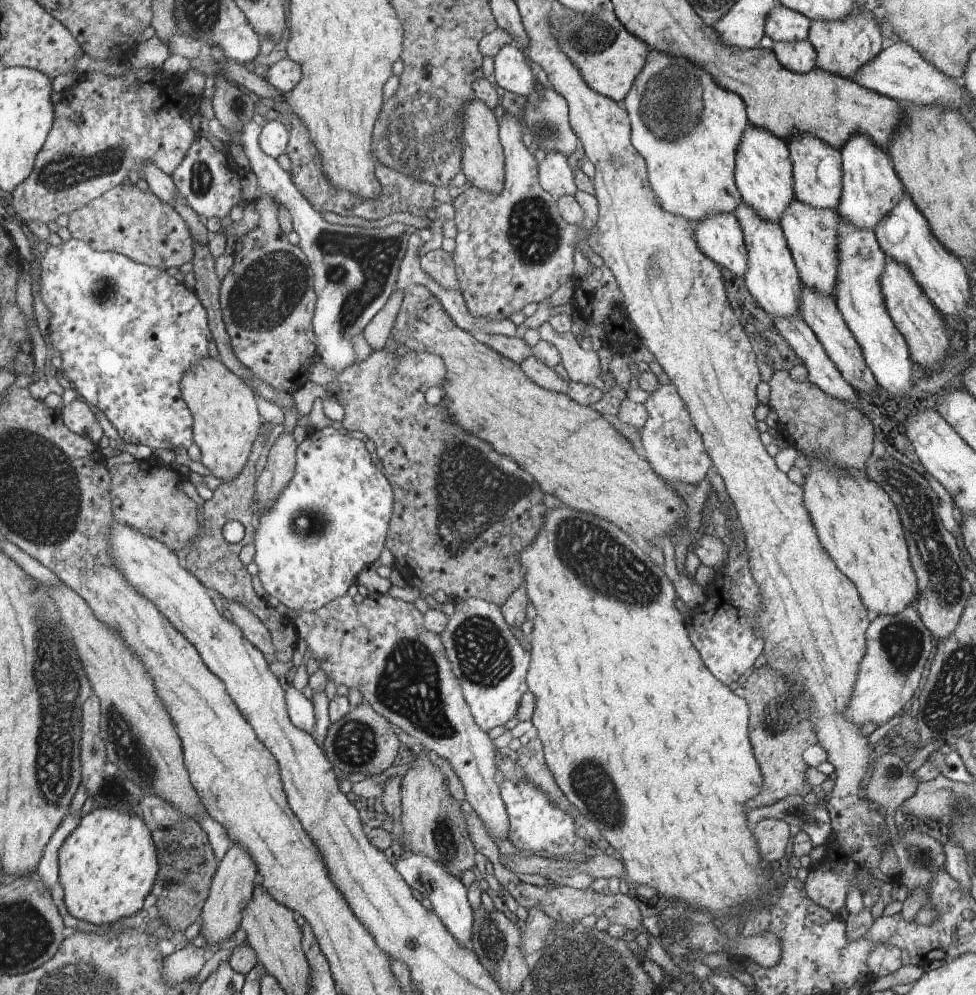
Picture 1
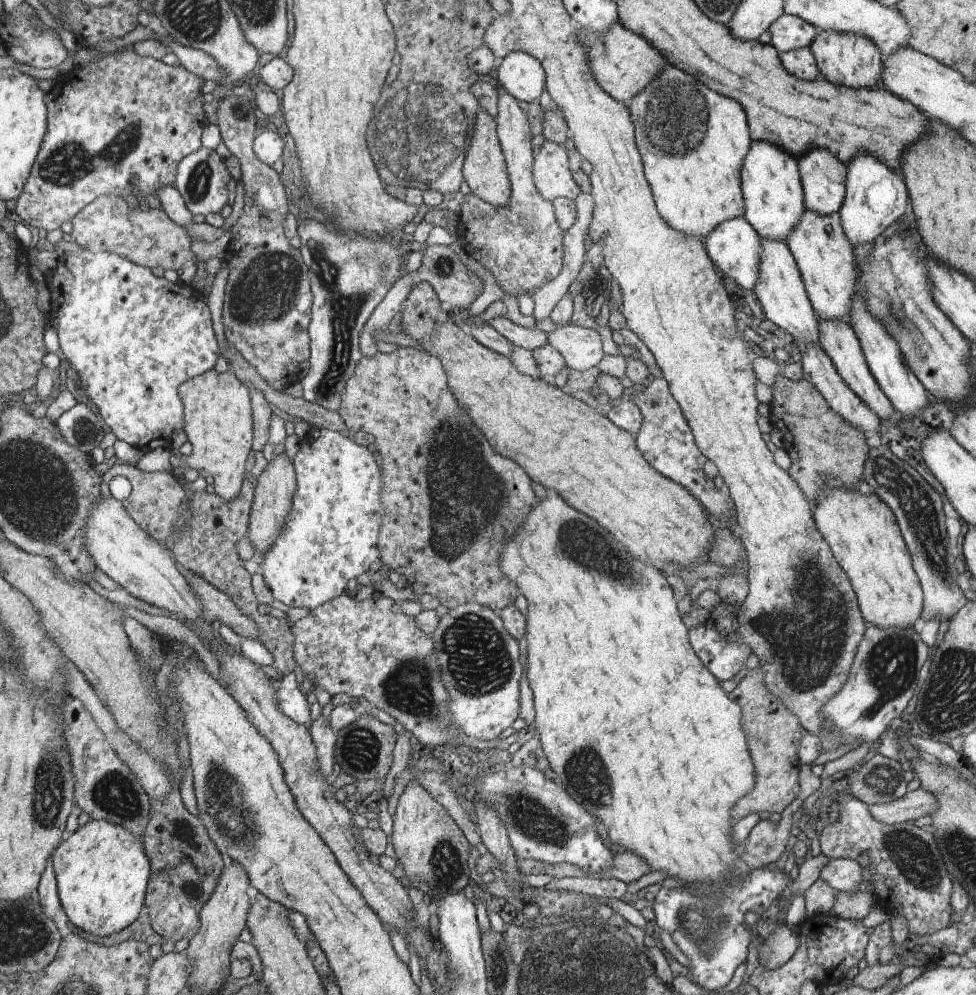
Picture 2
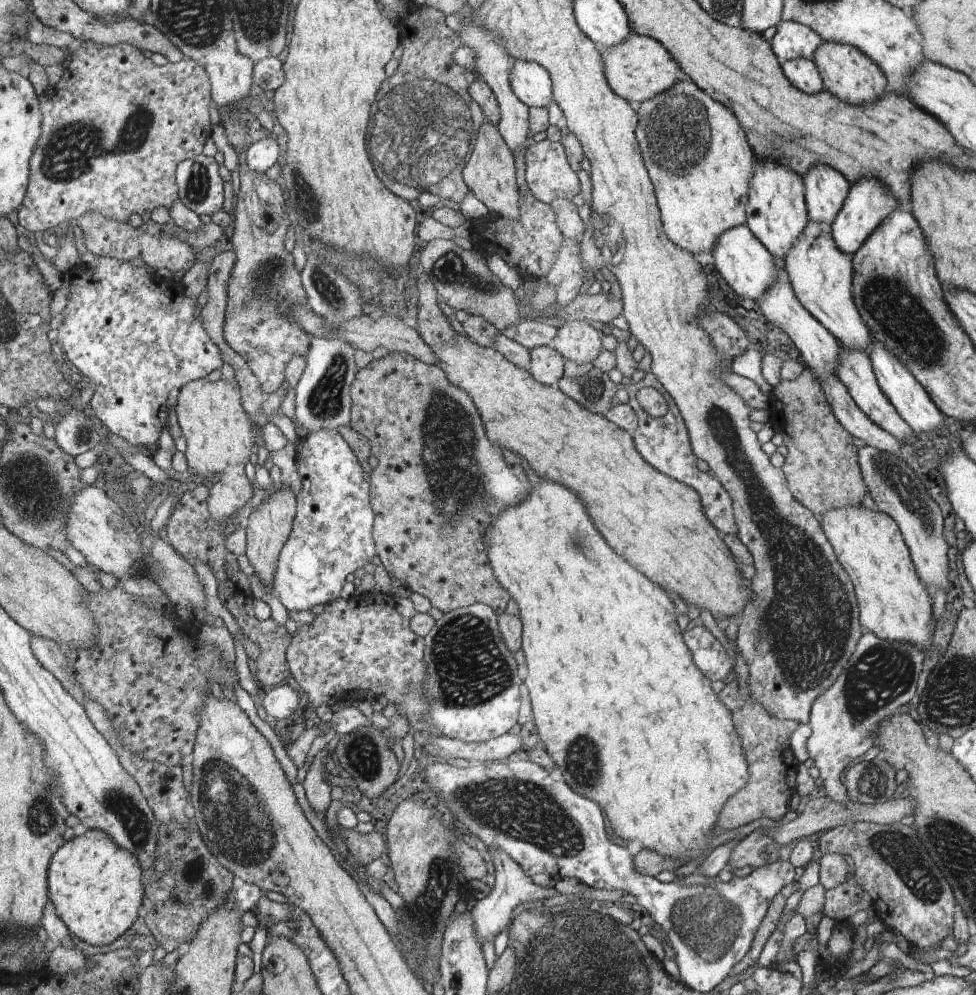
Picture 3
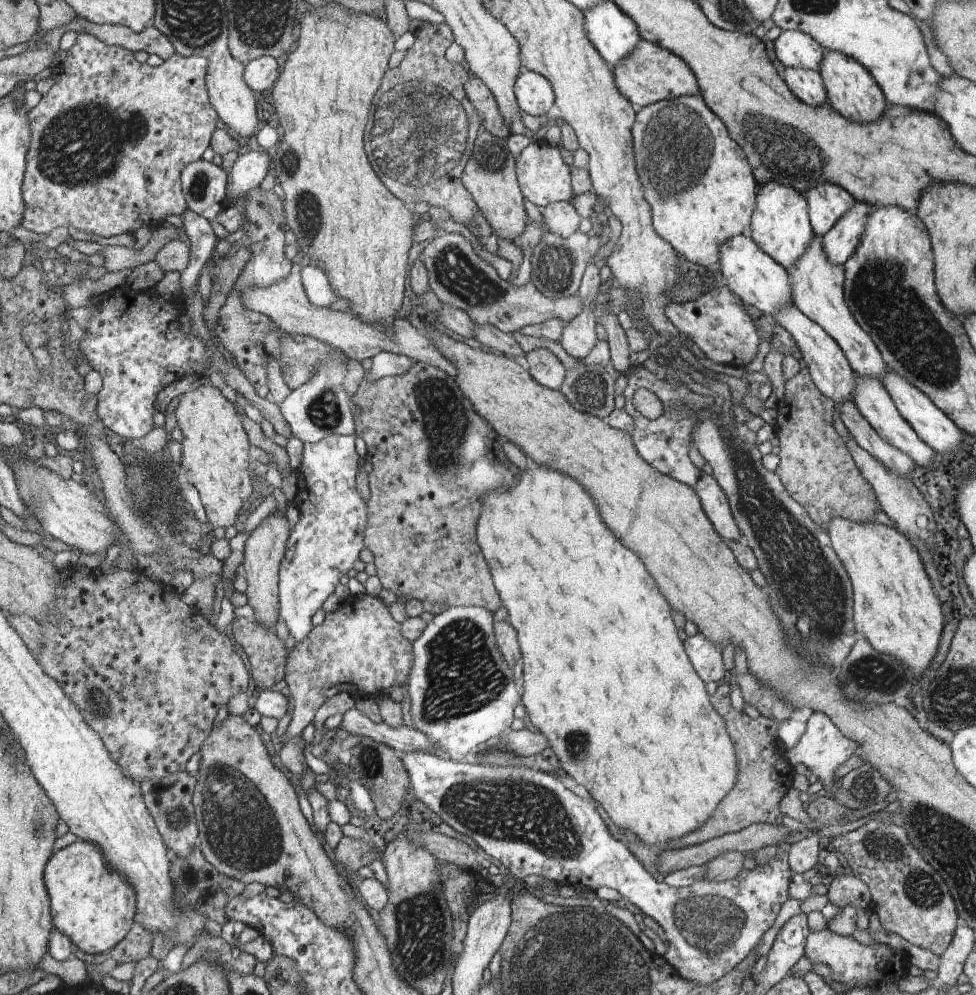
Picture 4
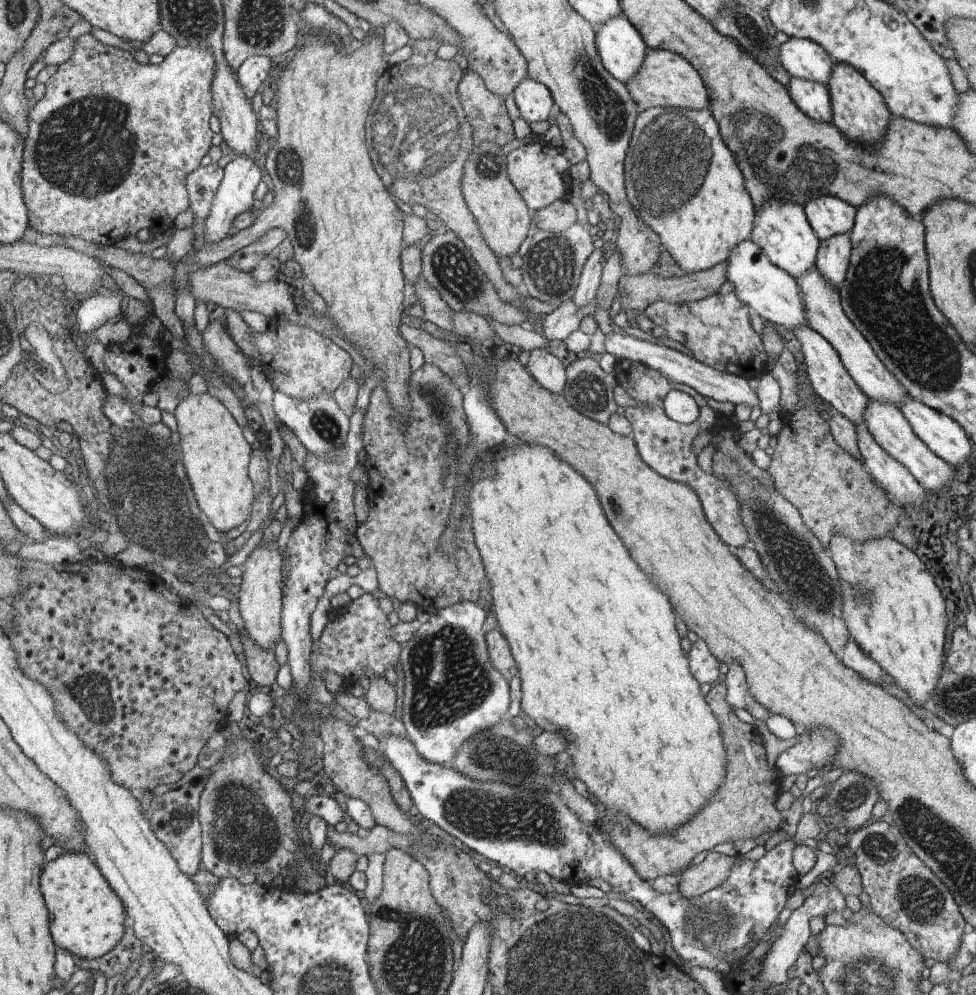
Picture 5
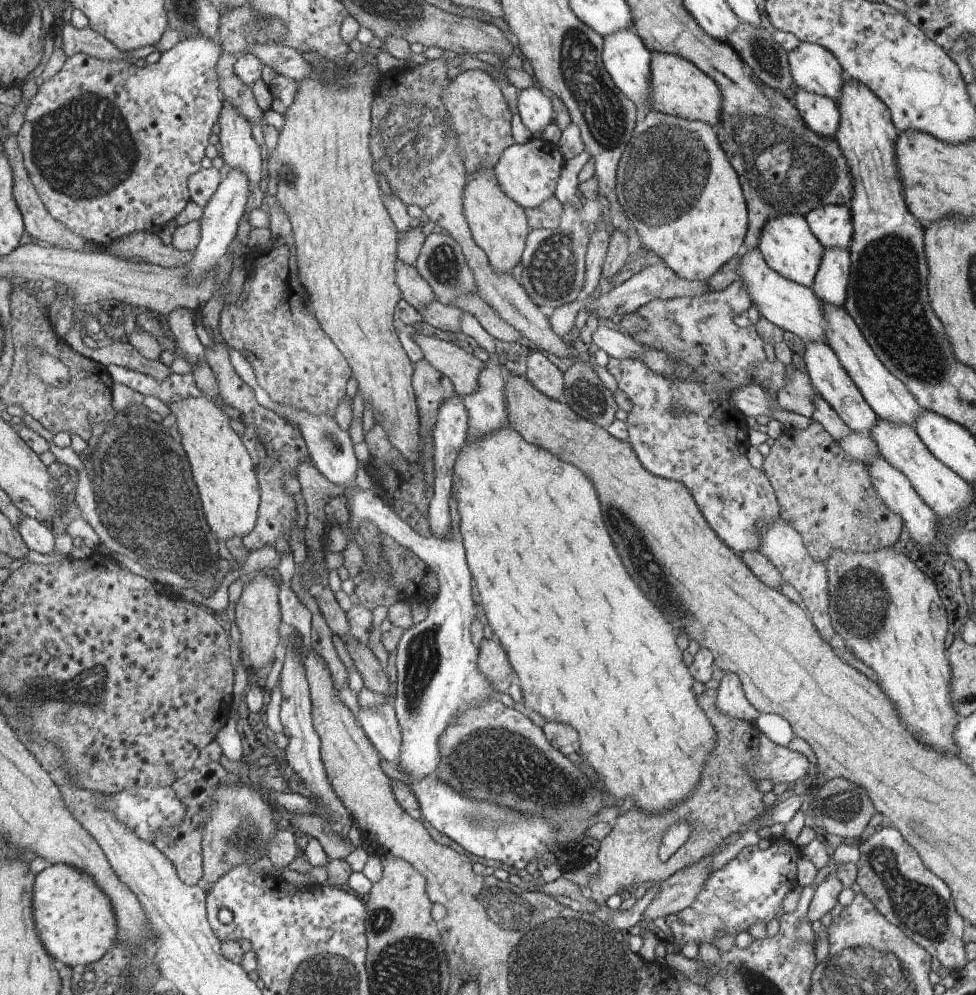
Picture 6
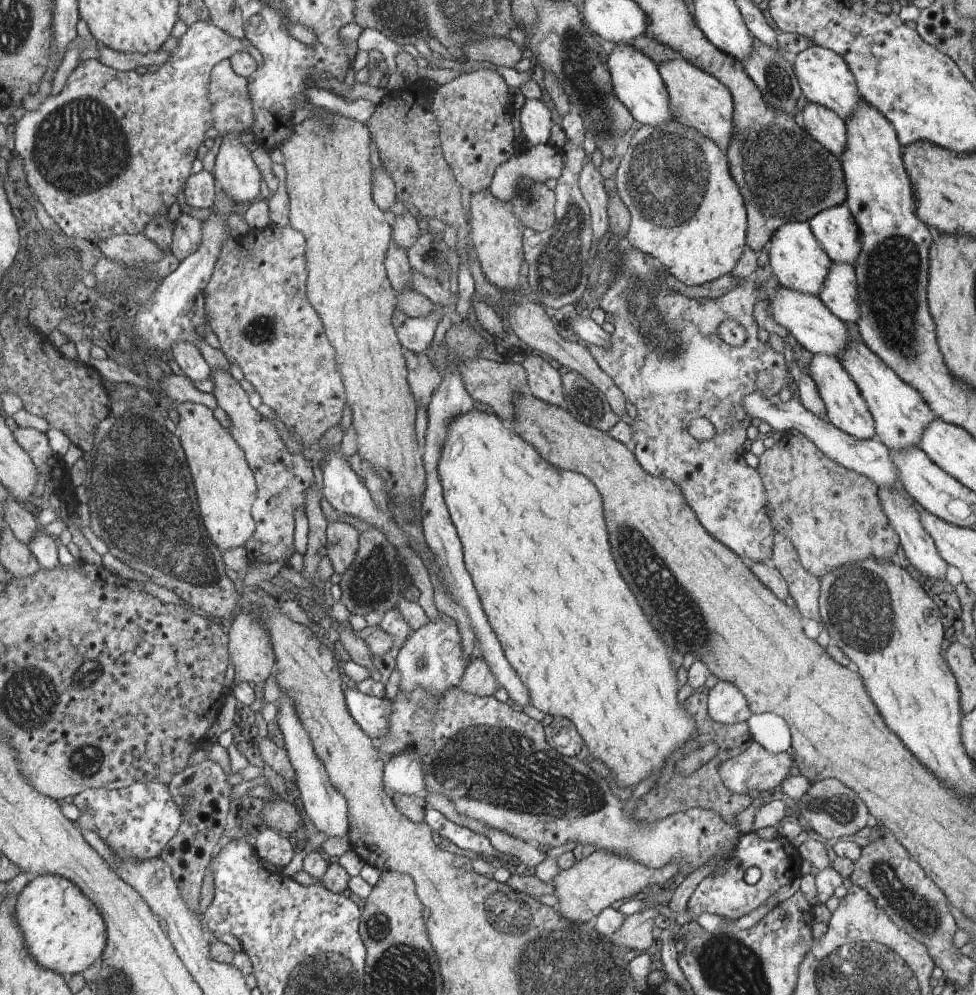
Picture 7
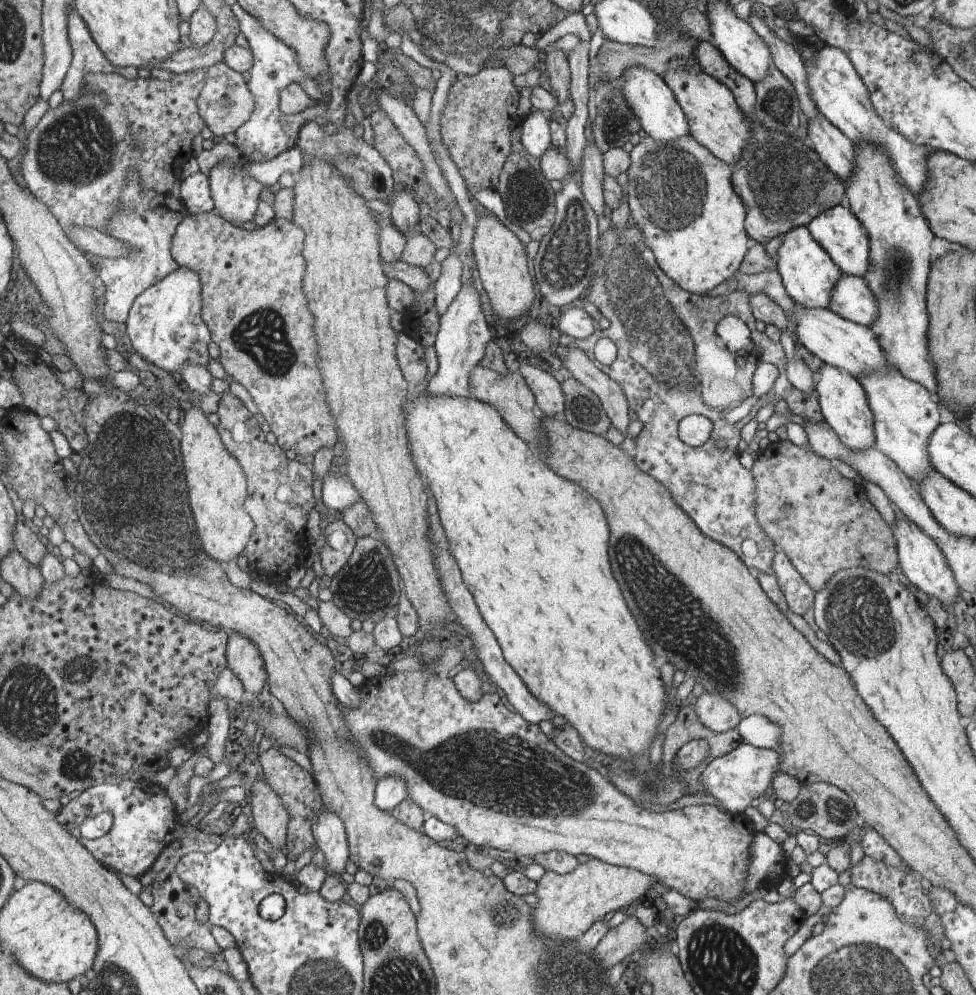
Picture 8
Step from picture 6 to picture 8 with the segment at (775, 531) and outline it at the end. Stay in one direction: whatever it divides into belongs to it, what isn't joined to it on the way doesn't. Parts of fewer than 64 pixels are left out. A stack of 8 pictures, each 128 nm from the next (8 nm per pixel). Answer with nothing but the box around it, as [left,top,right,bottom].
[770,548,815,616]

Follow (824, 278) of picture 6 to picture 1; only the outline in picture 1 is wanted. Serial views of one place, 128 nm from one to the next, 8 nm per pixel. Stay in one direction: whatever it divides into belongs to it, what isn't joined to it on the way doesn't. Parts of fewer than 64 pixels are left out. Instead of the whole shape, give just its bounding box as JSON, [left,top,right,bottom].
[836,134,906,231]

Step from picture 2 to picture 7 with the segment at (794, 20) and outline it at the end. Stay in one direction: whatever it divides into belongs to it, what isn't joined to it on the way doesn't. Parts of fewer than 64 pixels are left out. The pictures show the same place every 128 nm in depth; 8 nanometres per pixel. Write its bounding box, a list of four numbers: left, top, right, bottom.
[794,45,863,123]

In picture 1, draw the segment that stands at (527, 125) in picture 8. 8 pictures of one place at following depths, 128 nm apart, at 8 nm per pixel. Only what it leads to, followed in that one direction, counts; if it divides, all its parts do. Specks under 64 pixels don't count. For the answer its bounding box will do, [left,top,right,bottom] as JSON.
[492,44,538,97]

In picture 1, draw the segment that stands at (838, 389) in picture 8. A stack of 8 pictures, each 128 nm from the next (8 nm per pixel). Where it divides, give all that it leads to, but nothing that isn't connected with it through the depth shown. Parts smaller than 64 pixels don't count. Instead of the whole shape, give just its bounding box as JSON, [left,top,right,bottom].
[735,202,803,318]

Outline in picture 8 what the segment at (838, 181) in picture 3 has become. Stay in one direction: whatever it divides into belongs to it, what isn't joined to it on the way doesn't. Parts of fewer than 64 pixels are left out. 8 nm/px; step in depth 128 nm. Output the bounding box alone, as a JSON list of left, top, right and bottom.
[807,205,870,278]

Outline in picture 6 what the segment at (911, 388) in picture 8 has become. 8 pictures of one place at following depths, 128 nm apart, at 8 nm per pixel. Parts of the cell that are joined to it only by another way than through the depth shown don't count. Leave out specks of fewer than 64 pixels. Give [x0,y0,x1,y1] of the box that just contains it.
[820,300,924,428]

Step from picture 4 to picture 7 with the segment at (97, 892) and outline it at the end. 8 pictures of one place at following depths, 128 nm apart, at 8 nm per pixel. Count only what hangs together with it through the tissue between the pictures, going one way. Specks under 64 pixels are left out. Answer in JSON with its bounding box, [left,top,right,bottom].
[15,877,107,974]

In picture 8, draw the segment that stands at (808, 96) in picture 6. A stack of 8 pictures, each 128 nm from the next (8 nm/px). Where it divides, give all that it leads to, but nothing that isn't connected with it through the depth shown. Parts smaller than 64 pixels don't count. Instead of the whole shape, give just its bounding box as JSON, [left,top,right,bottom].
[808,114,856,182]

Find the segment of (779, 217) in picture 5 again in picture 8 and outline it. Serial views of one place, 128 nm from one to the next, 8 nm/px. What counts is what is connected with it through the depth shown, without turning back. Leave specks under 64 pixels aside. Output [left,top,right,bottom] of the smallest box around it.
[776,226,843,308]

